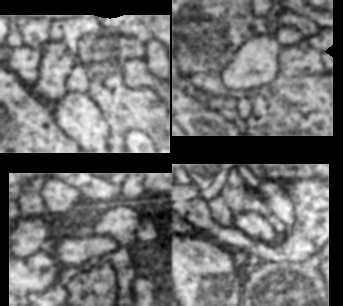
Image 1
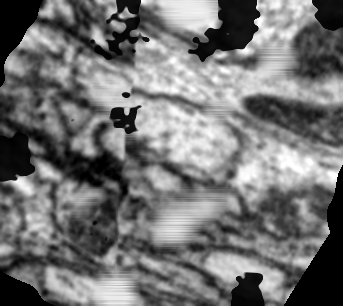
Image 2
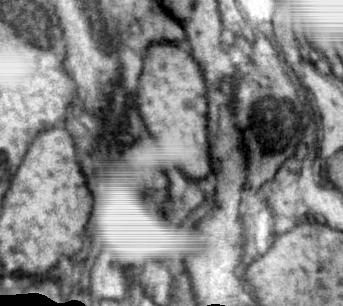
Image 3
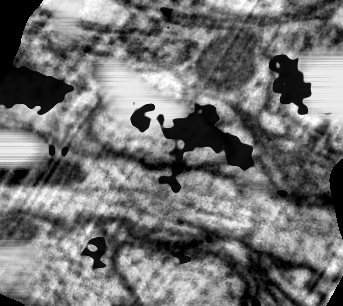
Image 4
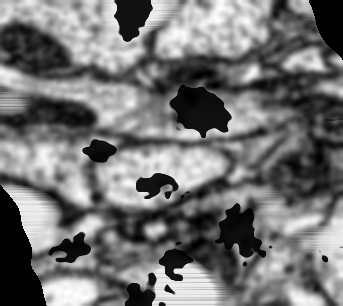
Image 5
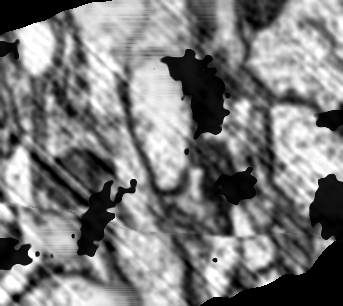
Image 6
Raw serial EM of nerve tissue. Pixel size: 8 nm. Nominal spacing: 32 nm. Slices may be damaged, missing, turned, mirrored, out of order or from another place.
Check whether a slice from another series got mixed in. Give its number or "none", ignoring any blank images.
1

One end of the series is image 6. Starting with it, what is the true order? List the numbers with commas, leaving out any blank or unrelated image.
6, 3, 5, 2, 4

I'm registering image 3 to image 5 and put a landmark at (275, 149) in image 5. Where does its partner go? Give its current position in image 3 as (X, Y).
(191, 223)

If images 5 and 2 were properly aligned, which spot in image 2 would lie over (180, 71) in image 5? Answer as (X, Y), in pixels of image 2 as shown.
(178, 40)

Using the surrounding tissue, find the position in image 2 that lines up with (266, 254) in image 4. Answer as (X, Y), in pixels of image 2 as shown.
(71, 30)

